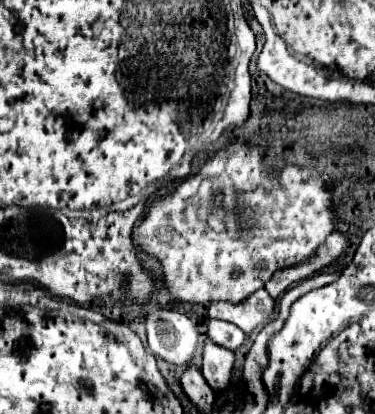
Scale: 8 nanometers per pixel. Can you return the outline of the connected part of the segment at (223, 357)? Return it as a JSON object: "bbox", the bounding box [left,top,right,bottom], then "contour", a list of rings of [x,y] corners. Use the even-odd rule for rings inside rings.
{"bbox":[202,340,234,390],"contour":[[[206,340],[204,344],[204,362],[202,362],[202,374],[206,382],[216,390],[226,390],[230,384],[230,374],[234,366],[234,352],[214,344],[212,340]]]}

